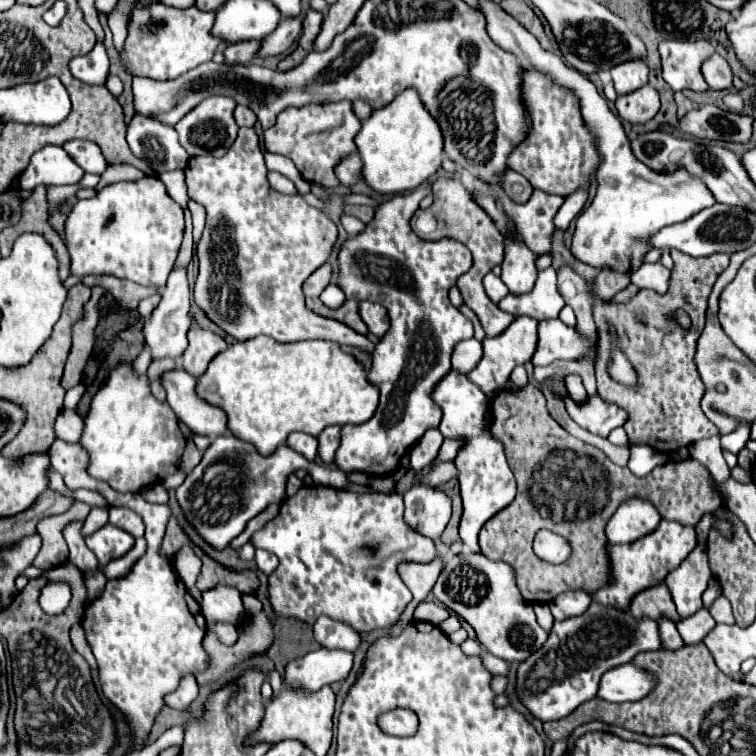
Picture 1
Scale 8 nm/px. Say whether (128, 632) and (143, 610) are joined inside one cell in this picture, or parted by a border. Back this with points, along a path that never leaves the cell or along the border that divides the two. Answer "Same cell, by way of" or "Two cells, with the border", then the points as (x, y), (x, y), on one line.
Same cell, by way of (140, 620)

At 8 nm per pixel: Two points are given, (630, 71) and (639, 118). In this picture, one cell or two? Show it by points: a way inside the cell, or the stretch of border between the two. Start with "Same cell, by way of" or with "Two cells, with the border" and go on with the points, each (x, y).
Two cells, with the border (618, 96), (632, 94), (633, 92), (640, 90), (643, 86), (646, 86), (648, 83)

